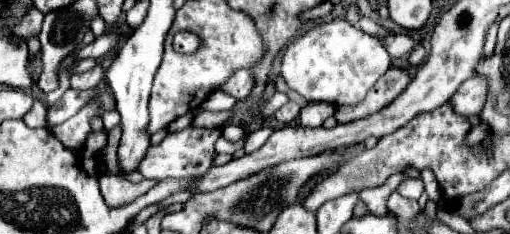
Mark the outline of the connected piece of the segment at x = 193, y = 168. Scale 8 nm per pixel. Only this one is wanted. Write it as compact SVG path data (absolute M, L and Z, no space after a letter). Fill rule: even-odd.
M186 127L182 131L176 133L168 133L162 143L152 145L142 163L138 165L138 171L146 177L146 179L182 179L182 177L200 177L204 175L210 167L212 167L212 159L214 159L214 143L216 139L222 135L220 127Z

